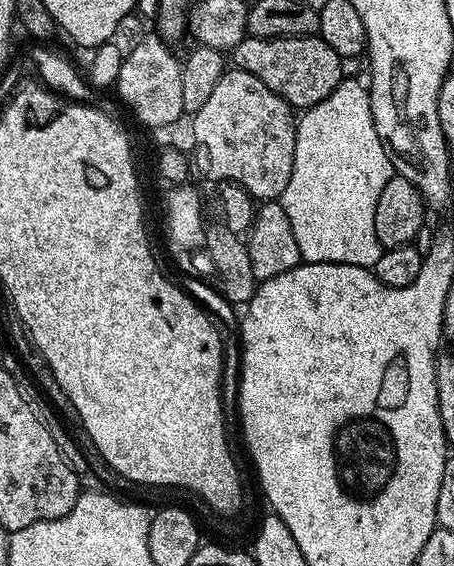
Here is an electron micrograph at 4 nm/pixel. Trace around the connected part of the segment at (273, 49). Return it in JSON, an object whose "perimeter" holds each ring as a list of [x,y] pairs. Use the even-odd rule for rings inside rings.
{"perimeter":[[[245,36],[238,46],[232,49],[230,60],[235,67],[246,70],[258,78],[258,82],[266,82],[274,94],[291,104],[293,109],[313,108],[326,94],[330,94],[345,79],[346,72],[342,58],[326,46],[319,36],[303,36],[302,38],[278,38],[263,40],[257,36]]]}

